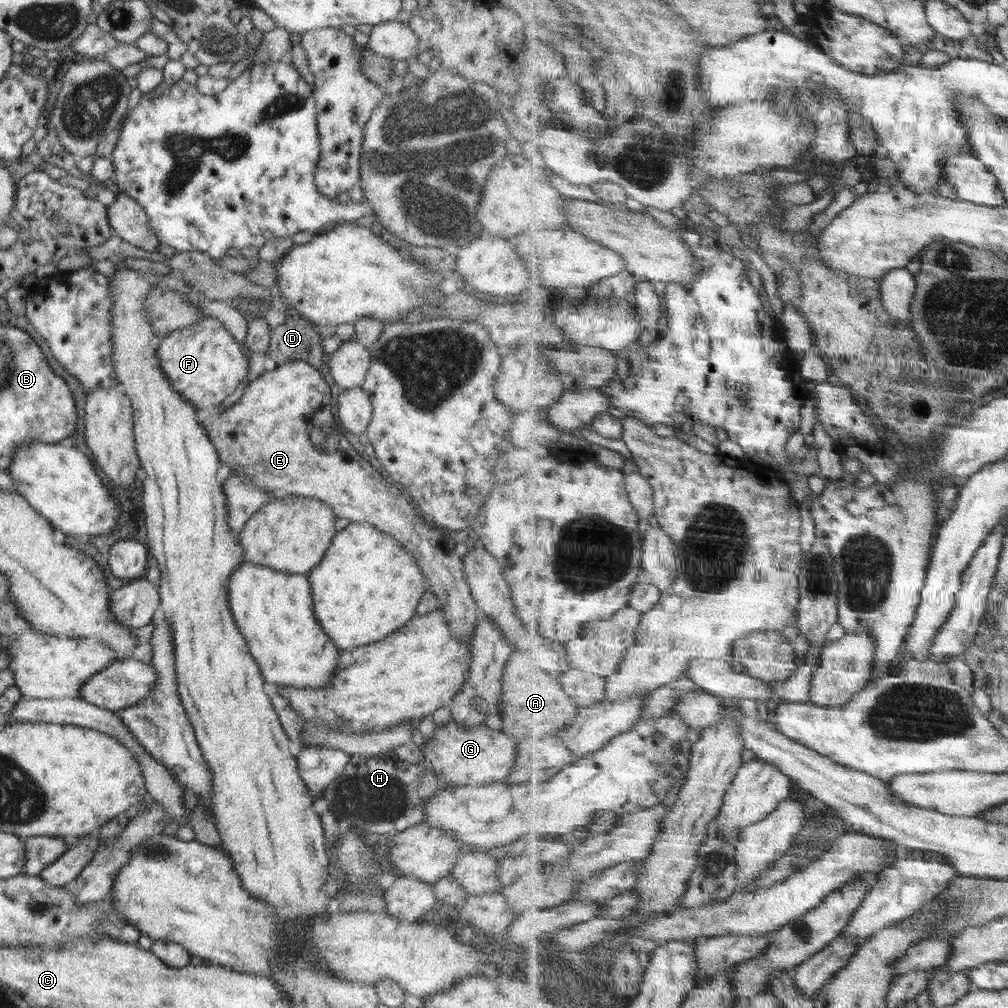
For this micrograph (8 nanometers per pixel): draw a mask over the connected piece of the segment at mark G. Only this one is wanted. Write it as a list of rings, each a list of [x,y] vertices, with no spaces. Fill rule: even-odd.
[[[450,721],[443,727],[437,727],[432,739],[419,746],[424,758],[420,766],[436,773],[444,782],[456,786],[489,785],[505,782],[512,772],[517,757],[517,746],[510,735],[502,730],[493,730],[485,724],[470,727],[458,726]]]

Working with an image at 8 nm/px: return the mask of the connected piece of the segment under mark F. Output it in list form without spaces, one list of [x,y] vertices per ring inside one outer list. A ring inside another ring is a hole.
[[[203,316],[196,324],[179,328],[158,342],[159,367],[170,386],[197,410],[219,406],[248,374],[249,357],[218,319]]]

